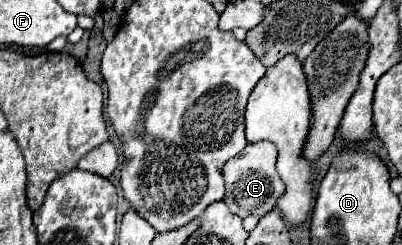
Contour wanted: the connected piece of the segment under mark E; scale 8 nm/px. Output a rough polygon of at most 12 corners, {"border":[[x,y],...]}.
{"border":[[249,143],[227,161],[223,201],[263,217],[285,193],[273,143]]}

